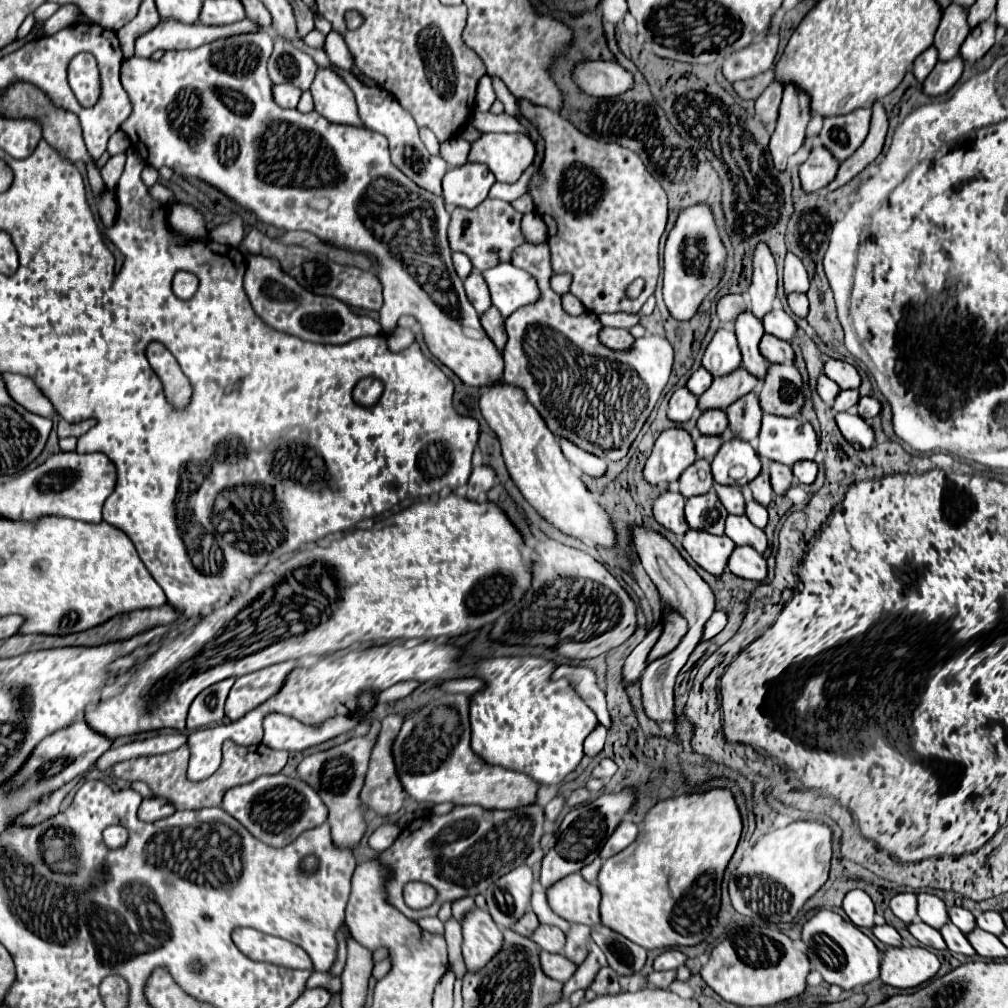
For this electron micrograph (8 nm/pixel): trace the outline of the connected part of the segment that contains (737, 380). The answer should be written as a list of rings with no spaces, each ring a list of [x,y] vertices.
[[[735,369],[735,373],[729,373],[727,377],[715,377],[711,387],[699,397],[699,411],[705,409],[725,409],[739,397],[753,391],[757,385],[755,377],[747,373],[747,369]]]

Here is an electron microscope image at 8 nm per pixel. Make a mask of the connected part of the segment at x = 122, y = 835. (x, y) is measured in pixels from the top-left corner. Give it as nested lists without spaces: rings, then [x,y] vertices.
[[[113,825],[113,827],[107,827],[103,831],[103,841],[107,847],[121,847],[125,841],[127,841],[127,831],[121,827],[121,825]]]

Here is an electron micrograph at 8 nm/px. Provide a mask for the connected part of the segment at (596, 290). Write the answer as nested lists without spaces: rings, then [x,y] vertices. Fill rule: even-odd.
[[[517,99],[517,105],[521,117],[525,117],[545,141],[543,163],[531,177],[527,193],[533,199],[537,215],[547,225],[553,273],[573,275],[569,293],[573,293],[591,313],[639,313],[643,303],[653,295],[659,277],[657,247],[667,225],[667,195],[663,187],[633,151],[621,145],[591,139],[579,133],[569,121],[563,121],[559,113],[533,105],[527,99]],[[637,277],[645,279],[645,289],[635,301],[629,301],[625,297],[625,287]]]

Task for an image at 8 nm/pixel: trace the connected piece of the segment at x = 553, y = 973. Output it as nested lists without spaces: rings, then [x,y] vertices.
[[[547,951],[539,953],[539,963],[541,963],[543,973],[547,973],[547,977],[561,981],[561,983],[565,983],[573,975],[573,971],[577,969],[563,955],[553,955],[553,953],[547,953]]]

